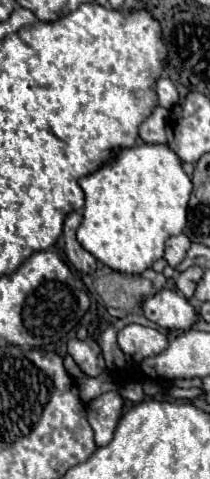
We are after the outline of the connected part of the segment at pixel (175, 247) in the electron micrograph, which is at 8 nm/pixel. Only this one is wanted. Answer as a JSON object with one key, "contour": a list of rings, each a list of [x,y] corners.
{"contour":[[[178,234],[178,236],[168,238],[164,258],[168,260],[168,264],[170,264],[172,268],[176,268],[176,266],[186,258],[190,244],[192,244],[192,242],[190,242],[190,238],[188,238],[186,234]]]}

